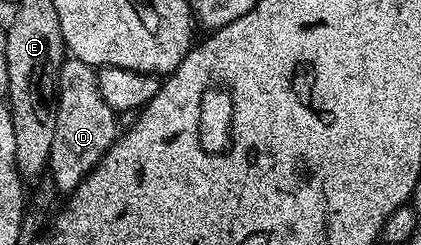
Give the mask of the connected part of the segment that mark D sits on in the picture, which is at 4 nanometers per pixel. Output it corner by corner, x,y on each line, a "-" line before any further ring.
68,57
59,70
57,99
56,132
53,137
49,177
51,176
50,181
56,191
70,192
78,188
81,180
85,180
87,173
107,155
114,144
117,137
117,115
109,108
109,104
105,104
105,100
101,100
96,67
76,58

